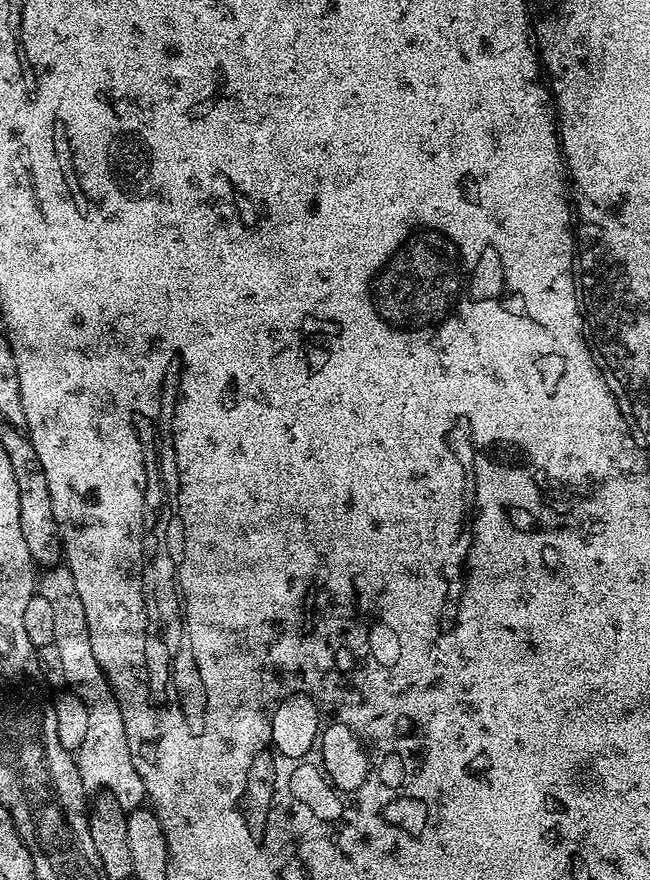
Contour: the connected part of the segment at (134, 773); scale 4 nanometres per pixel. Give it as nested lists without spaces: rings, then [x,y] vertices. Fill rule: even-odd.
[[[66,566],[47,569],[39,577],[38,595],[46,598],[54,610],[52,643],[58,646],[66,685],[78,698],[82,698],[90,714],[86,738],[74,754],[78,774],[85,789],[92,794],[101,790],[109,792],[125,810],[141,807],[146,797],[142,778],[138,778],[138,770],[134,770],[134,762],[130,758],[130,742],[126,742],[126,722],[122,722],[122,710],[110,682],[102,666],[98,666],[98,658],[94,658],[86,626],[86,610],[82,610],[82,598],[78,598],[78,586],[74,586],[74,574],[70,574]]]

